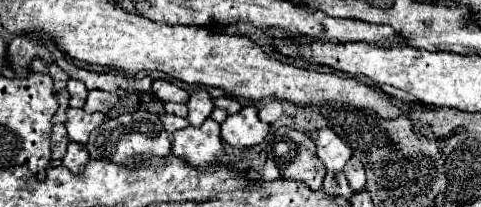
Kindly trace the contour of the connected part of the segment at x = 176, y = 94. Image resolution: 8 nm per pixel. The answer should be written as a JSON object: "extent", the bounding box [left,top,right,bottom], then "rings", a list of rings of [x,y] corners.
{"extent":[151,79,189,103],"rings":[[[155,79],[151,91],[153,91],[161,101],[165,101],[165,103],[167,103],[167,101],[187,103],[187,99],[189,99],[189,93],[187,93],[183,87],[179,87],[179,85],[175,85],[173,81],[169,81],[169,79]]]}

